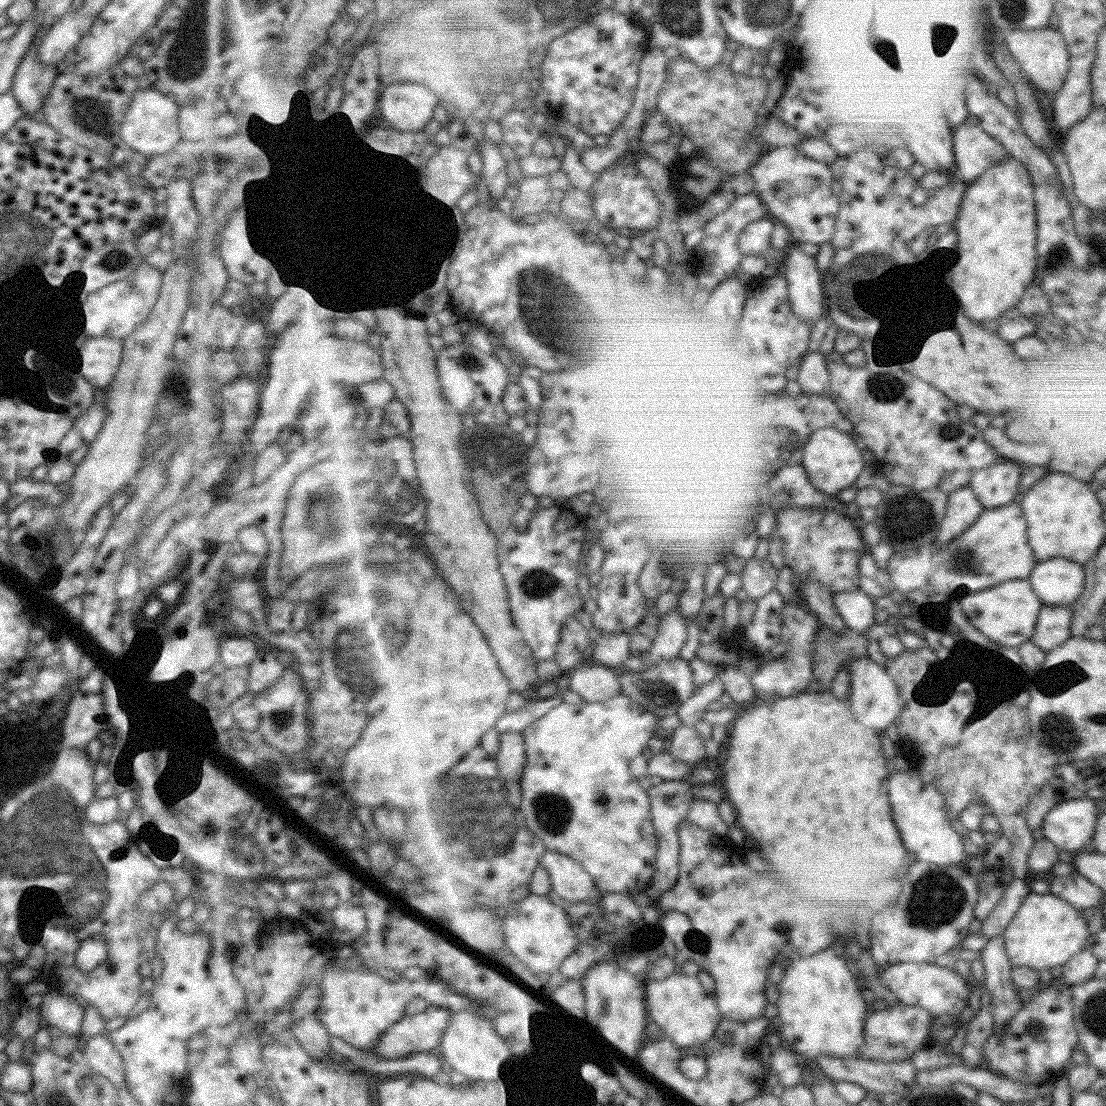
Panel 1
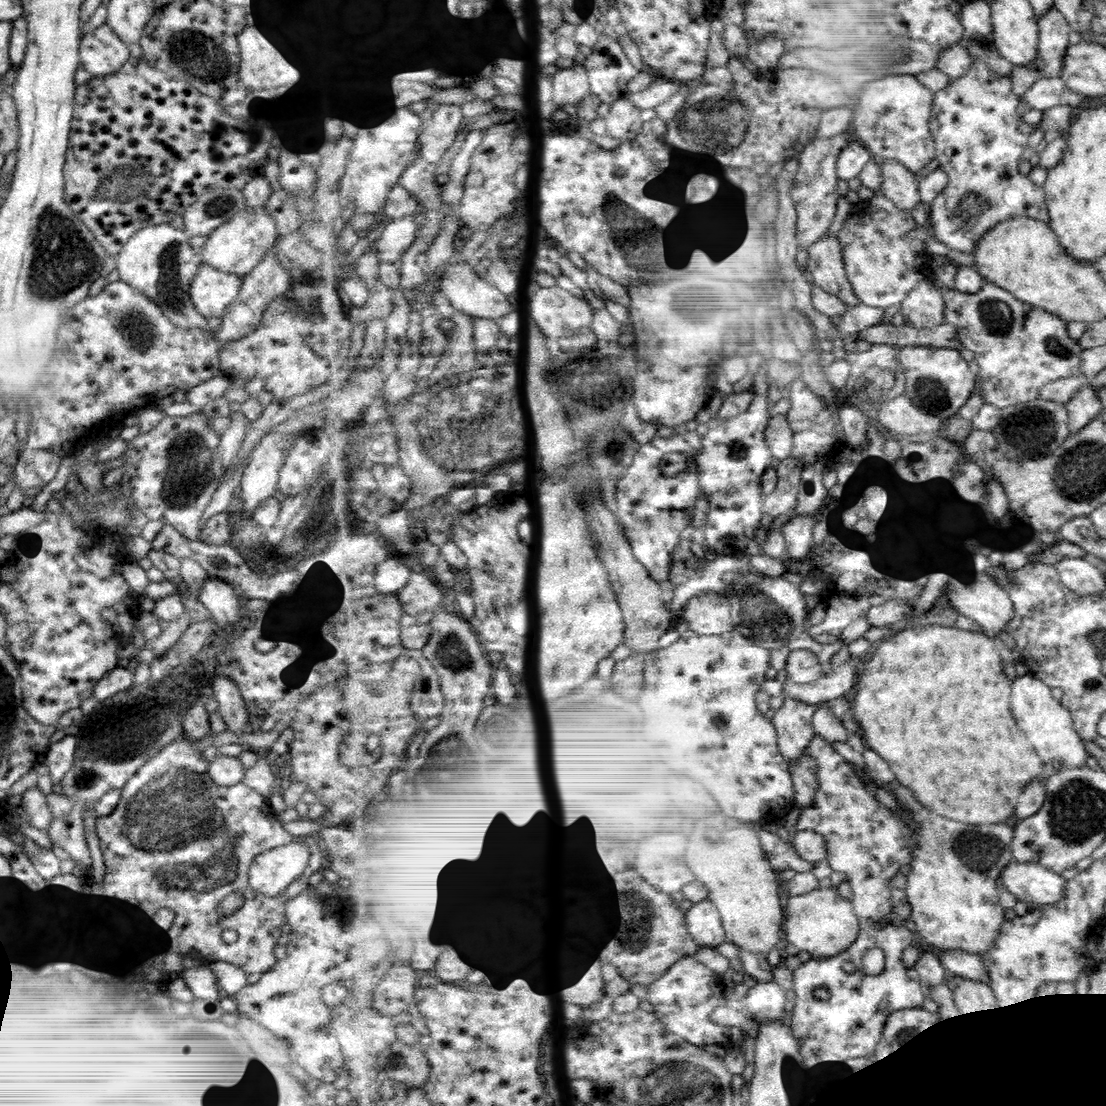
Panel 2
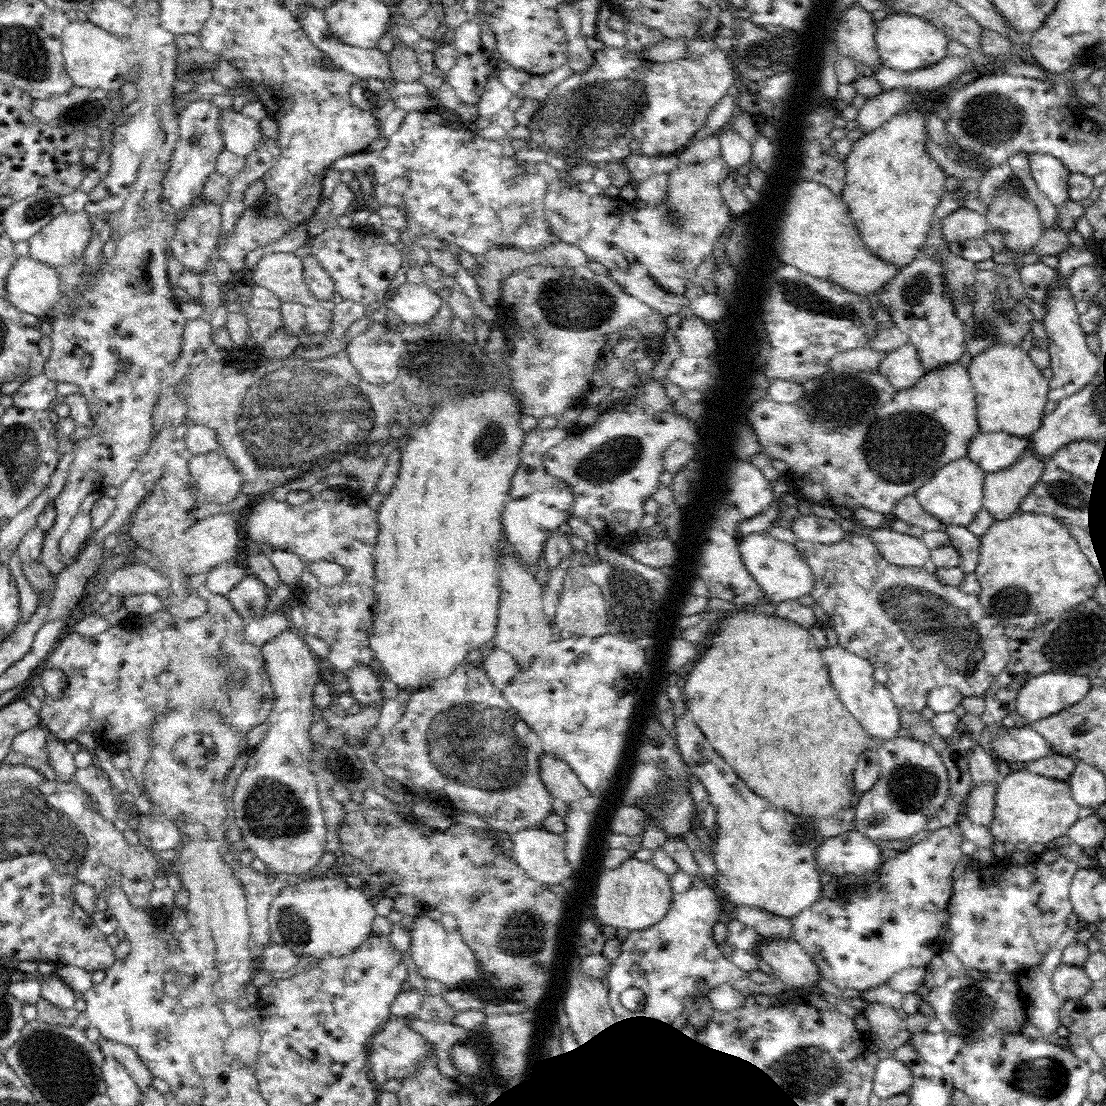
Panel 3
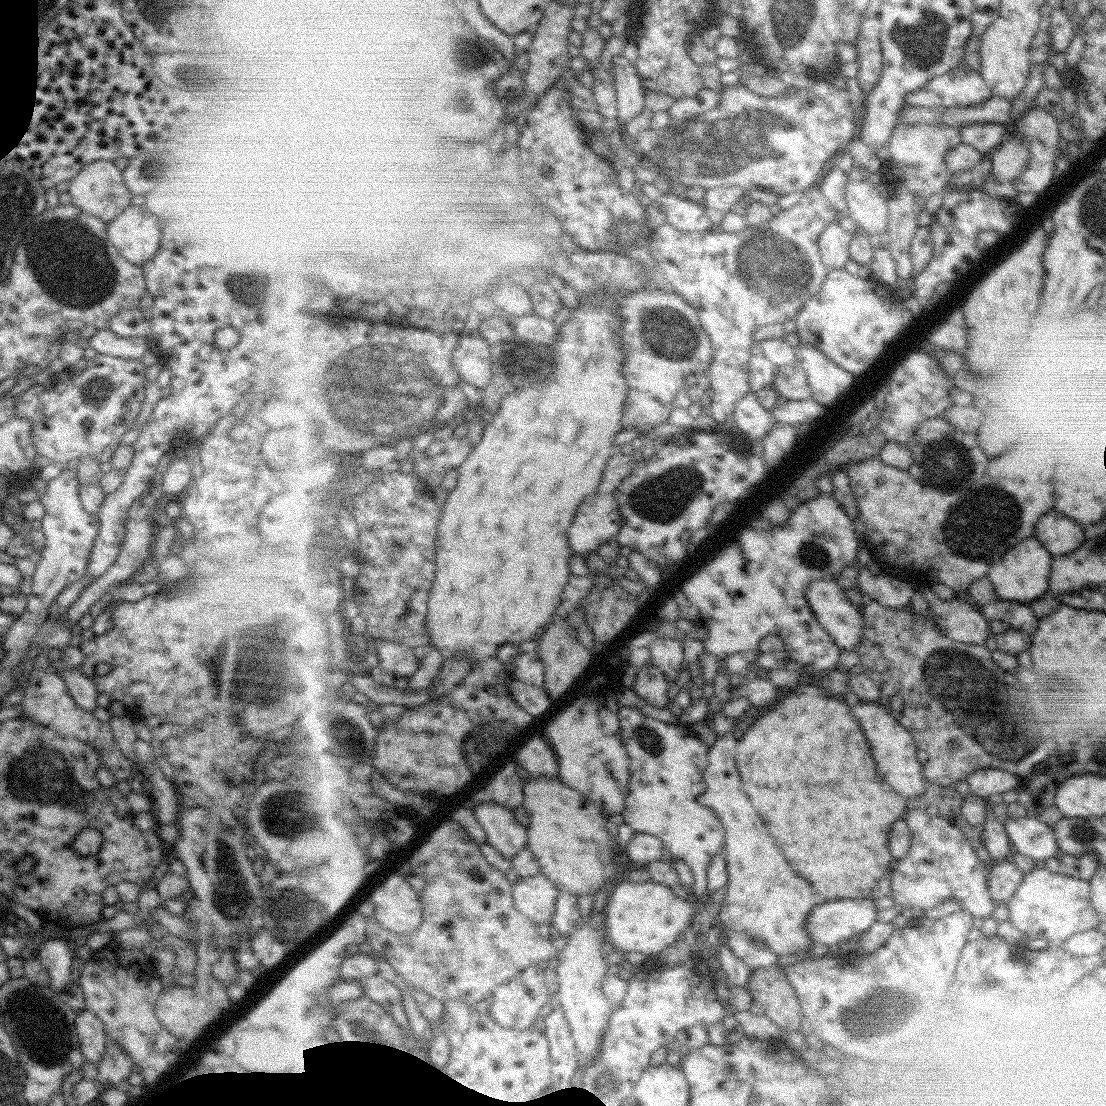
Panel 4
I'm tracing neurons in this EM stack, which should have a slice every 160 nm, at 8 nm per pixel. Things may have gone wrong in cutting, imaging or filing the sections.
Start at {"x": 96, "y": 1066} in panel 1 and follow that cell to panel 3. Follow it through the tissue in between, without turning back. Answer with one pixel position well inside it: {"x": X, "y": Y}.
{"x": 136, "y": 1070}

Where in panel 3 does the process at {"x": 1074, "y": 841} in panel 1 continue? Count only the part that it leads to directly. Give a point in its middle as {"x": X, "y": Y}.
{"x": 1051, "y": 693}

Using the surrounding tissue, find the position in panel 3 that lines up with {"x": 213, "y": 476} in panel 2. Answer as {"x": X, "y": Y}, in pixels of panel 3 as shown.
{"x": 47, "y": 475}

